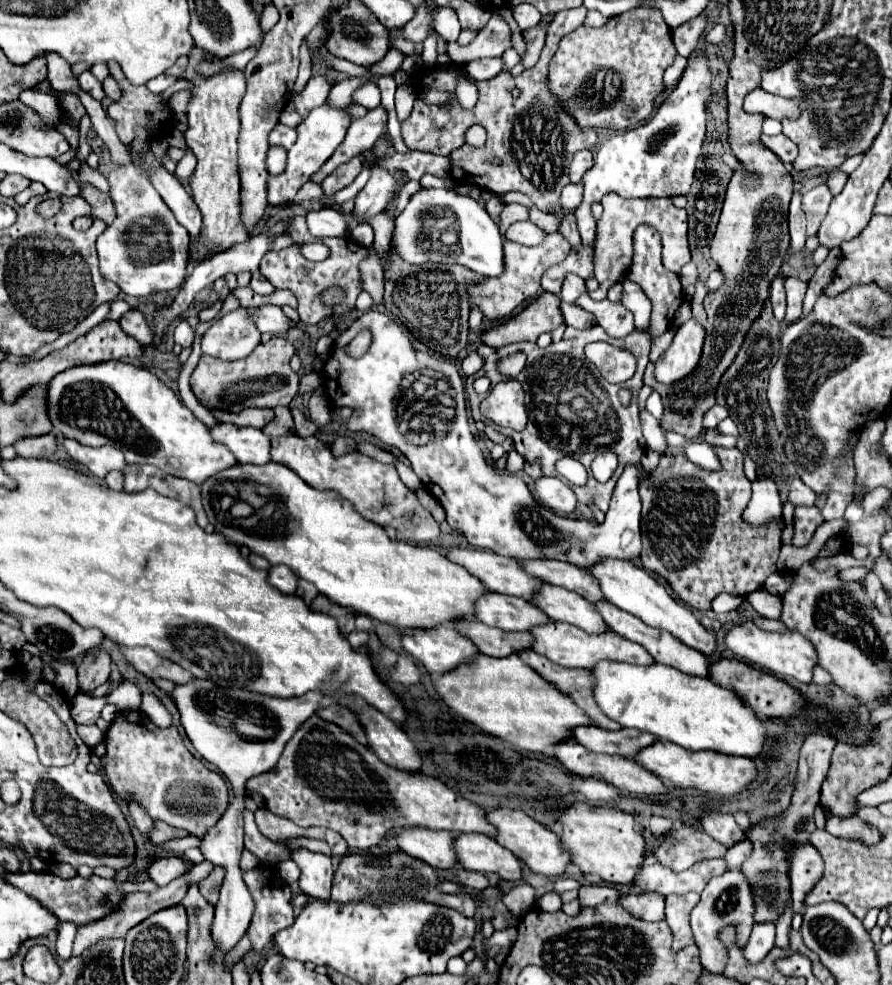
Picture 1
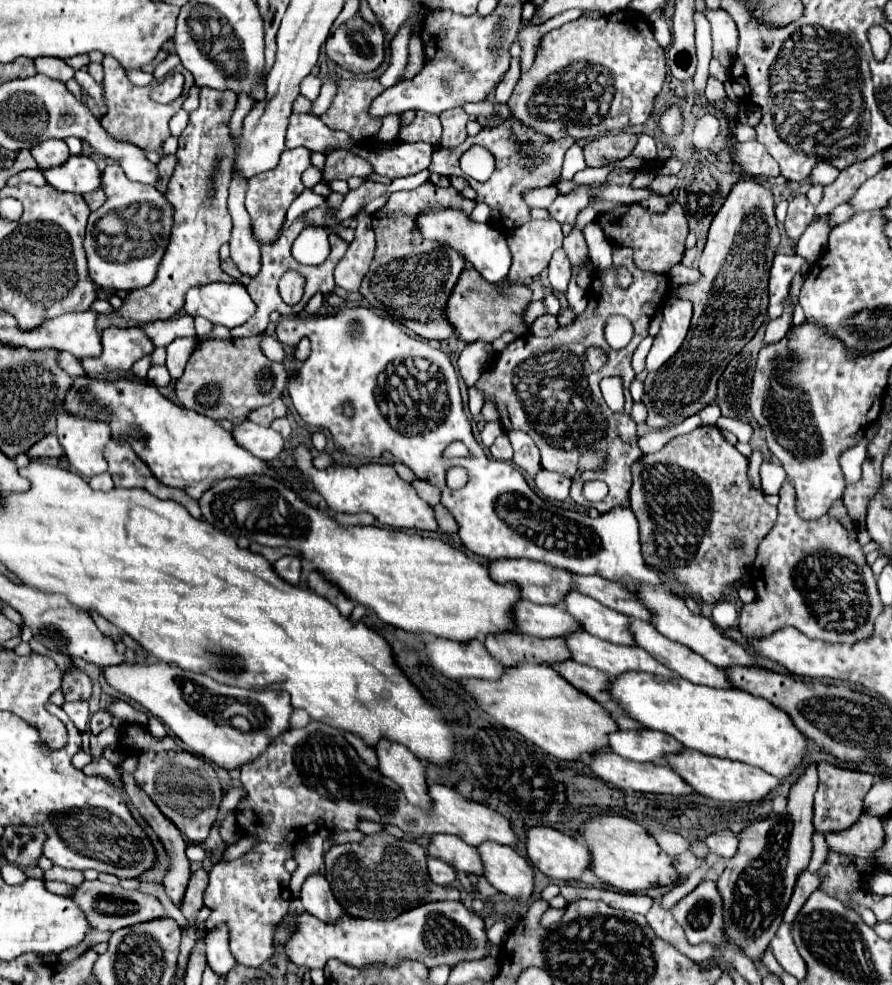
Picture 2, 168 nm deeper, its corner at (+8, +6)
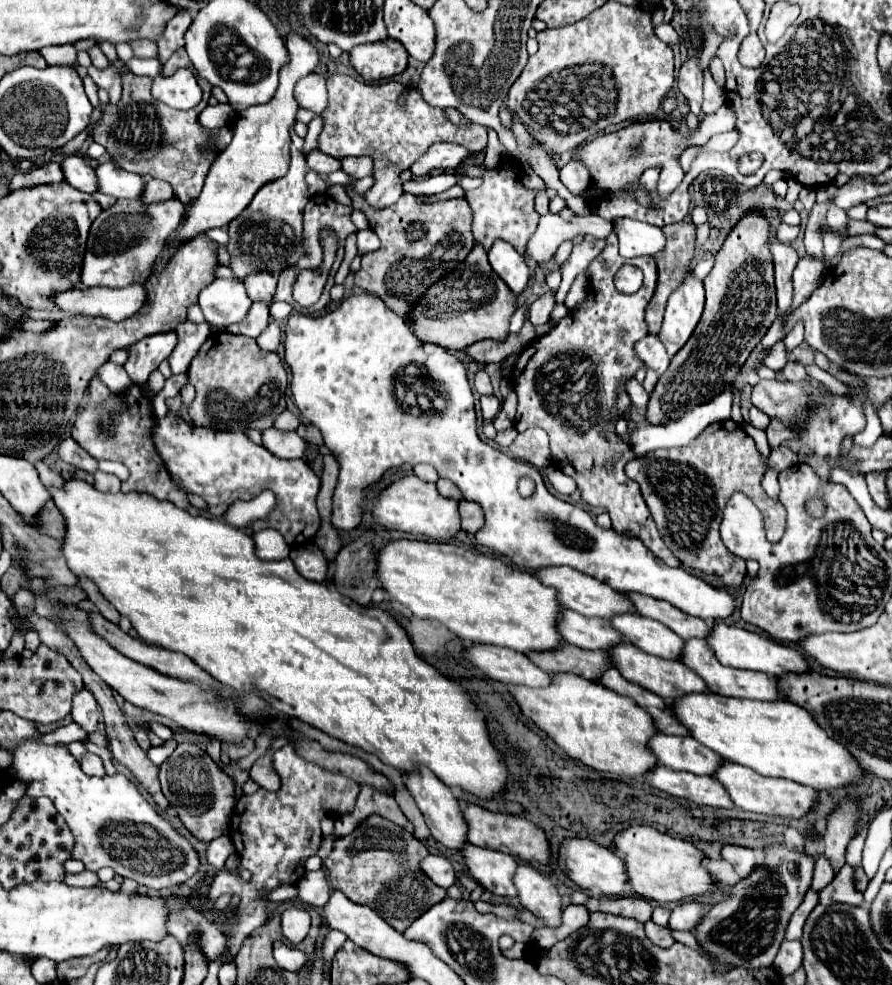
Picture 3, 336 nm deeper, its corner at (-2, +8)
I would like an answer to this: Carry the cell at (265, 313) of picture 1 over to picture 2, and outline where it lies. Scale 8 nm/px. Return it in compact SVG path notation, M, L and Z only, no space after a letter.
M207 283L187 291L185 307L191 317L205 317L215 325L243 325L256 311L245 285L241 283Z

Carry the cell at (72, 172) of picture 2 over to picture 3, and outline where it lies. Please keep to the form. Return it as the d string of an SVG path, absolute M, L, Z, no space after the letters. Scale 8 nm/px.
M99 163L95 167L97 191L115 199L131 199L145 191L145 183L137 173L129 173L113 163Z

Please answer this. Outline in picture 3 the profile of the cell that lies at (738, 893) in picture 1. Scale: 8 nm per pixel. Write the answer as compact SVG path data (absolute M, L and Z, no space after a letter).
M685 901L679 903L669 919L669 927L671 929L679 929L679 931L693 931L699 921L705 917L709 905L699 903L699 901Z

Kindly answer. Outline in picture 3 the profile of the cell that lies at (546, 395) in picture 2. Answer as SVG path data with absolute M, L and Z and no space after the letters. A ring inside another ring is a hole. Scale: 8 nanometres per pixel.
M611 233L607 237L605 251L591 261L587 269L591 285L585 303L577 311L563 317L557 327L537 337L537 341L529 343L521 351L511 371L513 391L517 393L515 429L545 429L549 435L553 465L577 481L581 499L593 507L603 507L609 513L615 531L643 539L655 557L671 567L679 567L679 561L665 547L655 521L647 511L639 485L623 471L625 463L633 461L637 455L615 431L615 423L623 419L625 411L631 407L625 385L641 367L645 367L633 345L649 335L645 307L651 301L657 285L657 267L653 257L635 259L637 267L641 267L645 275L643 287L635 295L621 295L613 285L613 275L621 265L629 263L629 259L619 255L617 235ZM621 331L623 337L619 335ZM617 387L621 387L619 393ZM613 409L617 409L617 417L613 417ZM607 455L615 457L615 471L611 475L603 469Z

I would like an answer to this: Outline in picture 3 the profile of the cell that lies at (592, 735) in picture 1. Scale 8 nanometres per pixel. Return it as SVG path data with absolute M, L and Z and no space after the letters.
M655 733L649 739L647 747L657 757L659 765L679 771L691 771L695 775L713 775L715 767L719 767L719 763L723 761L721 757L715 757L715 751L691 737Z

